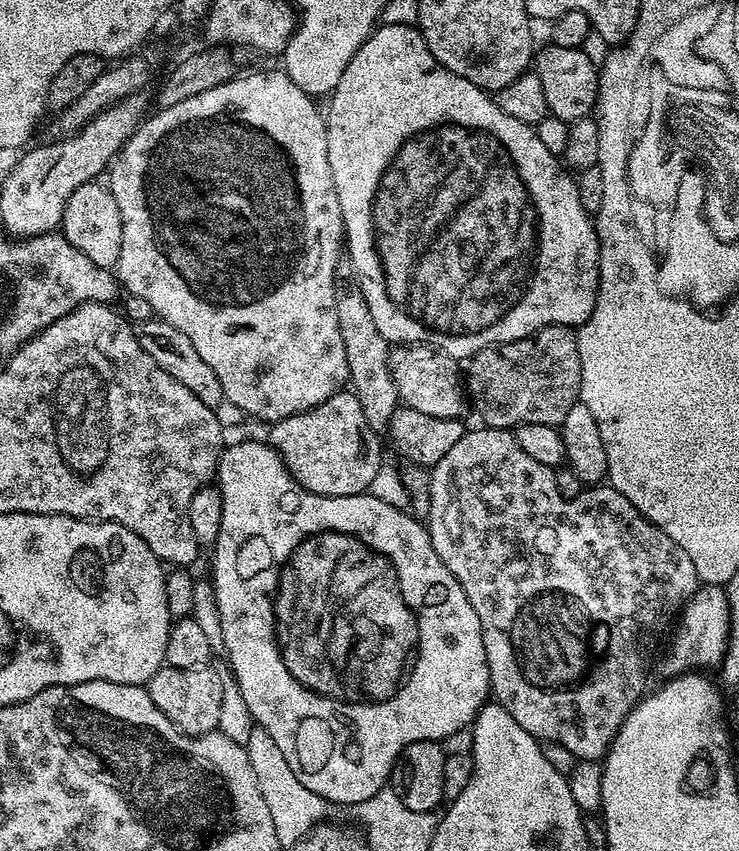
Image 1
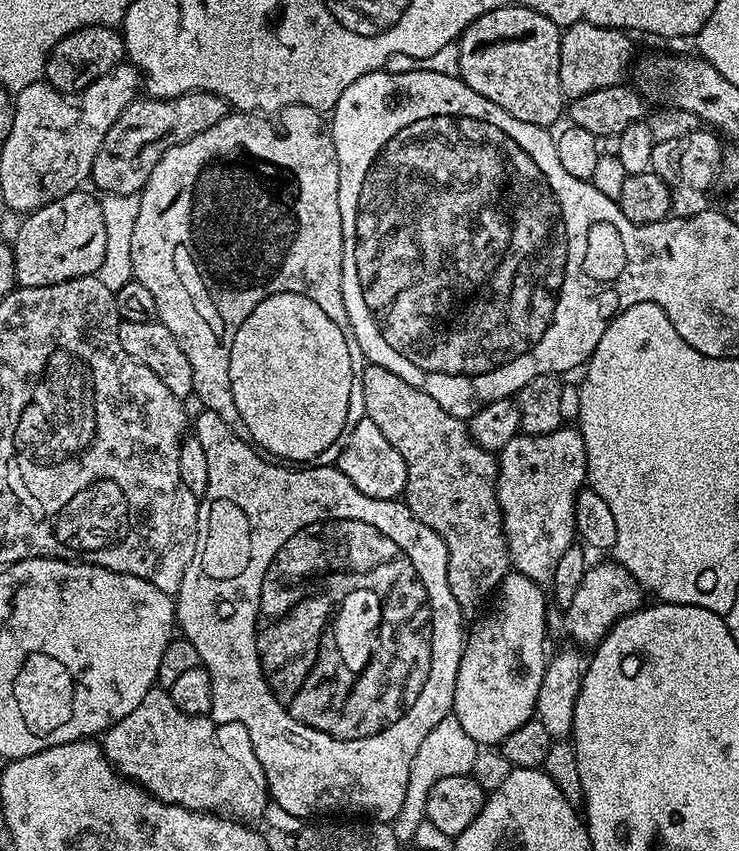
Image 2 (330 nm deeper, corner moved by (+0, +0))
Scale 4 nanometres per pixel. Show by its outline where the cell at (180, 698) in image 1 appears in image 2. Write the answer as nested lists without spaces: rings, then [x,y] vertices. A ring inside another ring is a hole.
[[[153,686],[146,694],[146,698],[142,698],[142,702],[138,702],[138,706],[134,706],[134,710],[126,714],[126,718],[122,718],[103,733],[102,747],[104,757],[123,775],[135,780],[137,784],[147,788],[153,796],[165,800],[167,804],[181,804],[184,808],[195,812],[227,810],[245,821],[256,822],[252,821],[256,819],[259,821],[270,801],[269,797],[263,797],[256,791],[249,775],[234,762],[233,753],[227,752],[216,741],[216,731],[217,725],[208,716],[186,714],[174,704],[171,691]]]

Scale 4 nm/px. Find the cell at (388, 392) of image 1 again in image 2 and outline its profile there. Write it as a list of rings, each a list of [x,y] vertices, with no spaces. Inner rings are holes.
[[[365,363],[363,367],[364,373],[361,371],[358,378],[362,382],[364,414],[370,418],[370,422],[378,425],[378,430],[382,430],[390,446],[402,454],[402,462],[406,462],[403,503],[423,524],[430,526],[438,538],[442,538],[448,551],[450,594],[454,594],[465,617],[475,617],[485,607],[484,599],[488,595],[489,599],[499,589],[502,578],[510,571],[508,539],[504,537],[502,514],[496,497],[497,457],[474,443],[465,421],[442,410],[442,406],[438,406],[430,394],[410,386],[410,382],[398,378],[398,374],[390,374],[386,366]]]

